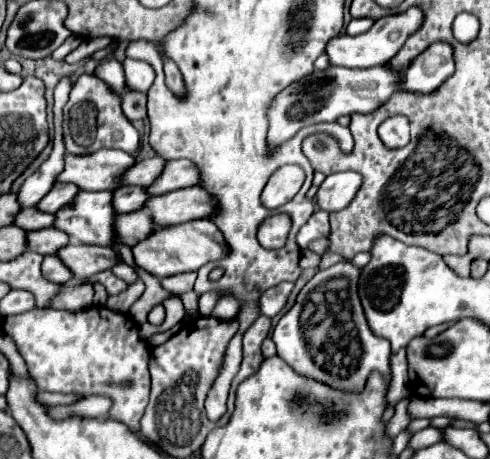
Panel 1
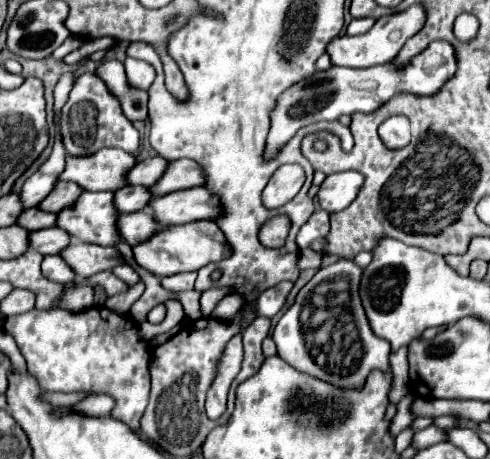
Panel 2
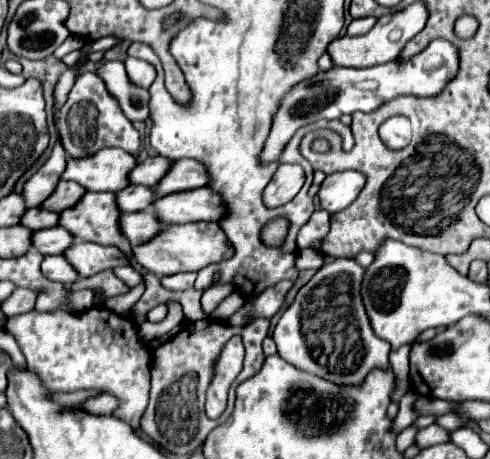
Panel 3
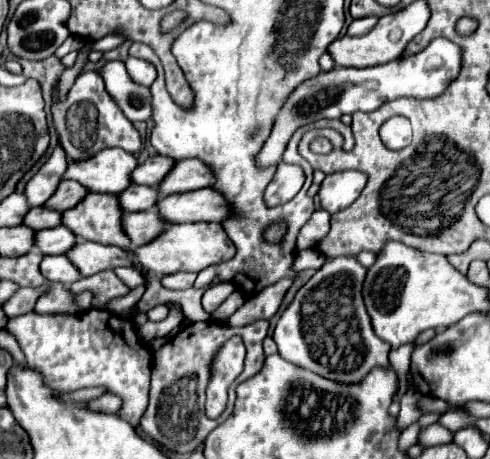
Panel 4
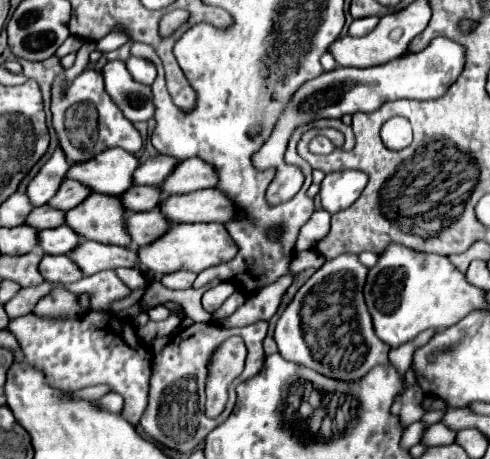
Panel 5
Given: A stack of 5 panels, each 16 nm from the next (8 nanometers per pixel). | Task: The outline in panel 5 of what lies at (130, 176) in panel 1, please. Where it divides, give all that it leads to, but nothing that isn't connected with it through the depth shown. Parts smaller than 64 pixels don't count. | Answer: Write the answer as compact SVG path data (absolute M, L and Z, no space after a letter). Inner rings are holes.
M154 156L148 158L144 164L140 164L134 172L136 184L148 184L148 186L160 186L164 182L164 176L172 172L172 168L178 164L176 158L172 156Z

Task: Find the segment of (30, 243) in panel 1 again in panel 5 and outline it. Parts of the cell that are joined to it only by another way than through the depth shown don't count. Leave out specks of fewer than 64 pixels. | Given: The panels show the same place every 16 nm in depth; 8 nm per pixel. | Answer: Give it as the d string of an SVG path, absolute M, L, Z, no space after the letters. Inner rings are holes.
M58 226L52 230L38 232L38 250L42 254L66 254L76 244L78 244L78 236L68 226Z

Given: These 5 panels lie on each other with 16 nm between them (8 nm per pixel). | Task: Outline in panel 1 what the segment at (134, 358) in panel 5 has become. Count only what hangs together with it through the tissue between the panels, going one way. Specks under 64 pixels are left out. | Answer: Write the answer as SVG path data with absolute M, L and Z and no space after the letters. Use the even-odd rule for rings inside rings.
M102 306L78 312L34 308L6 316L2 330L14 340L38 390L76 394L80 398L106 396L112 400L108 418L126 424L134 434L140 430L140 418L150 394L150 346L140 338L138 326L130 316Z

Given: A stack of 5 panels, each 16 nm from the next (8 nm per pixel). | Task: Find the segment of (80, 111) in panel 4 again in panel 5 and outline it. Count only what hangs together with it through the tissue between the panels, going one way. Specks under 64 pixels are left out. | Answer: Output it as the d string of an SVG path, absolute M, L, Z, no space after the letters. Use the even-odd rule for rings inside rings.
M84 70L80 76L76 76L64 96L58 94L58 86L60 82L56 78L52 88L52 124L58 132L60 146L64 148L64 154L70 162L88 160L96 156L96 152L114 146L120 146L132 154L136 154L142 148L142 138L138 130L132 126L130 120L124 118L120 108L112 102L98 70Z

